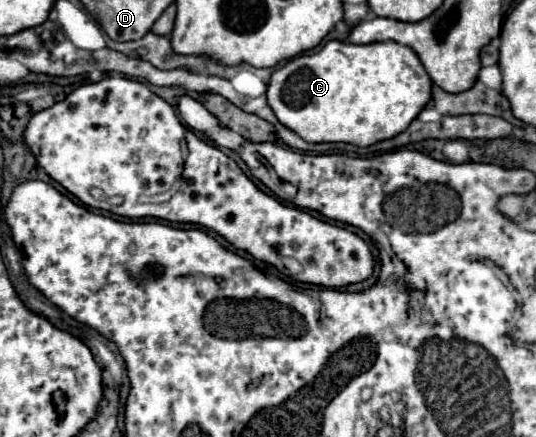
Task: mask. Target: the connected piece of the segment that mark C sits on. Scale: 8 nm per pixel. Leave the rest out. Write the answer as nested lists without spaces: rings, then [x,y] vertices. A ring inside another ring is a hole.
[[[328,41],[320,51],[298,55],[276,69],[270,77],[266,97],[278,121],[308,143],[342,141],[356,147],[368,147],[402,133],[426,107],[426,103],[430,101],[430,91],[432,81],[418,55],[402,43],[376,41],[354,45],[348,41]]]

